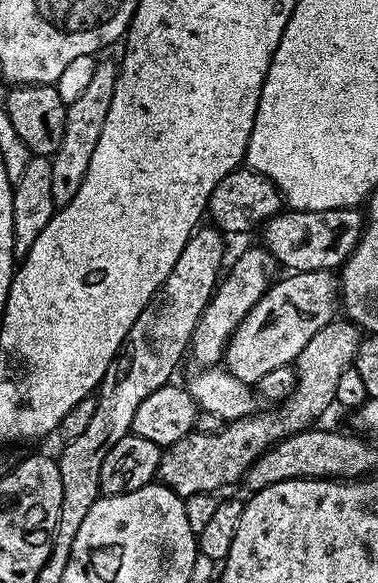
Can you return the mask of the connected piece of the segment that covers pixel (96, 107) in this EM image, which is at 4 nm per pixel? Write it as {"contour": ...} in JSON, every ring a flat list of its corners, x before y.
{"contour":[[96,61,93,76,85,87,85,92,81,92,77,100,66,103,65,136,61,136,61,148,57,148,57,152,50,155,53,168,53,200,56,207,68,206,71,203,73,196,77,196,77,188,81,188,89,172,89,160,93,160,97,140,101,140,101,128,105,128,105,116,109,116,109,104,113,104,113,88,118,75,114,61]]}

